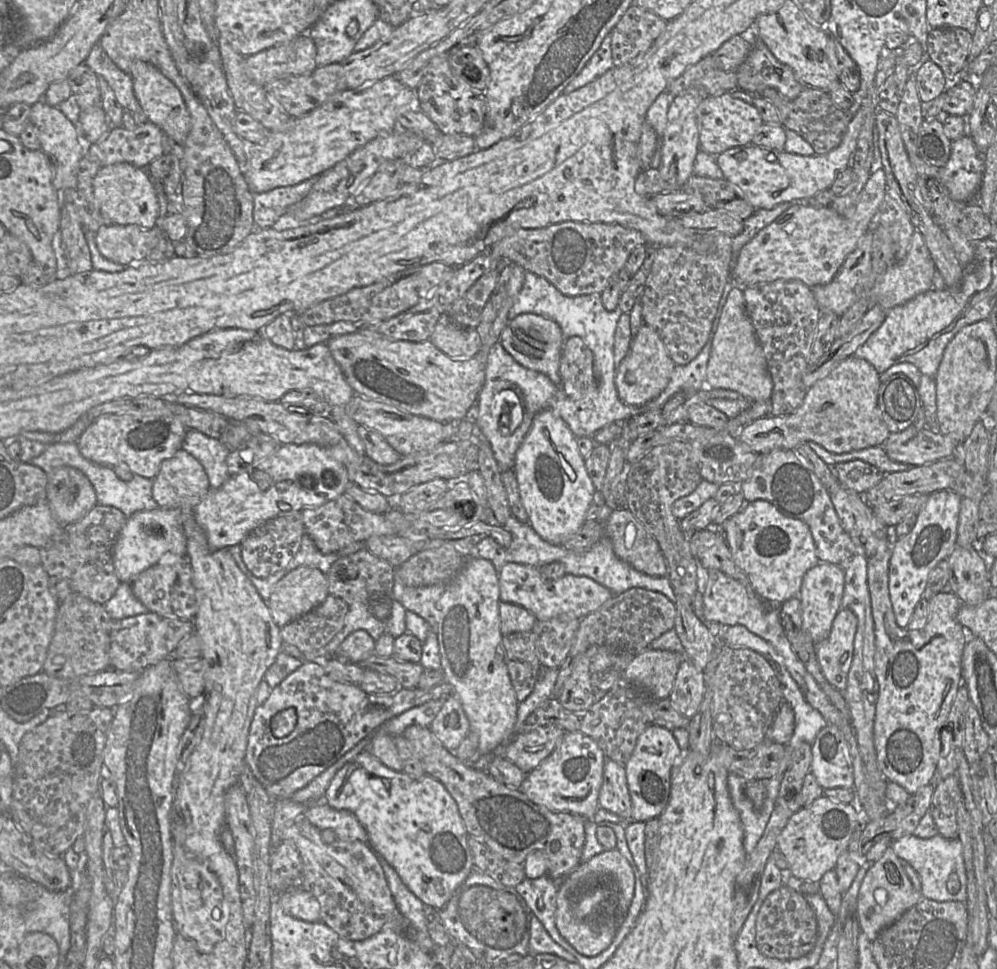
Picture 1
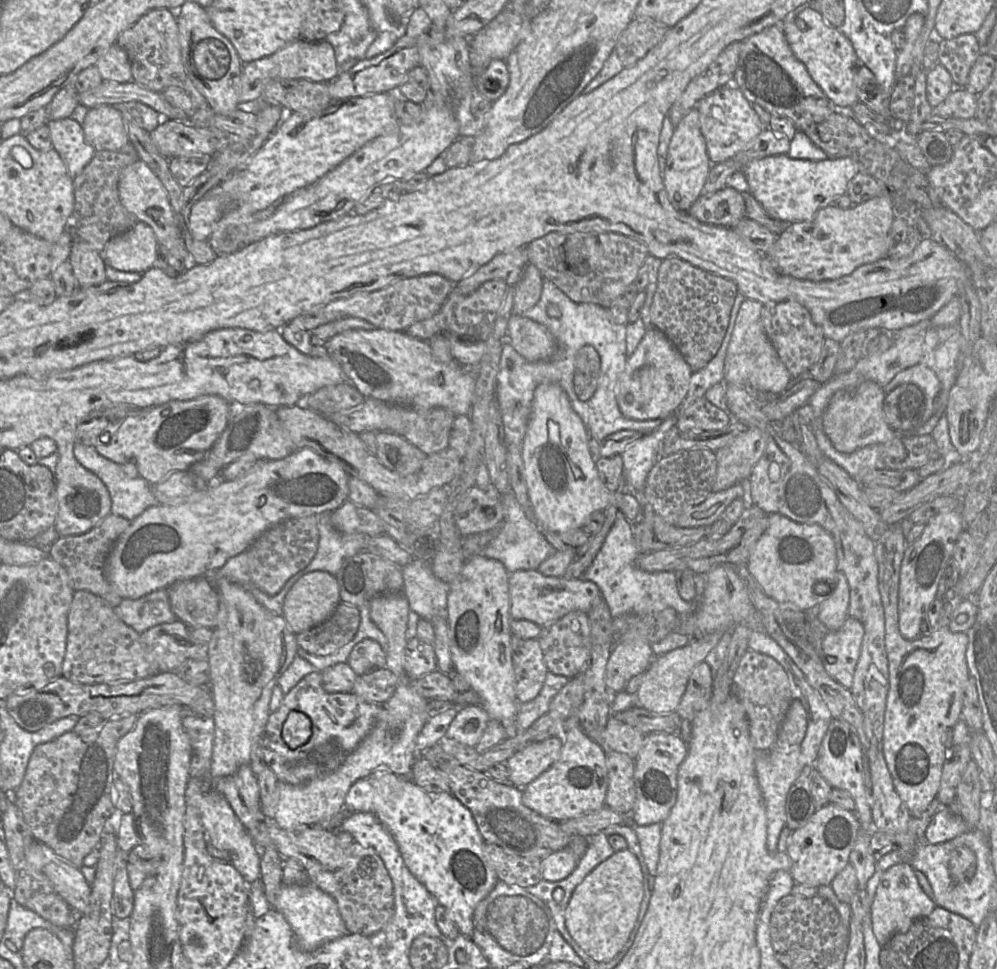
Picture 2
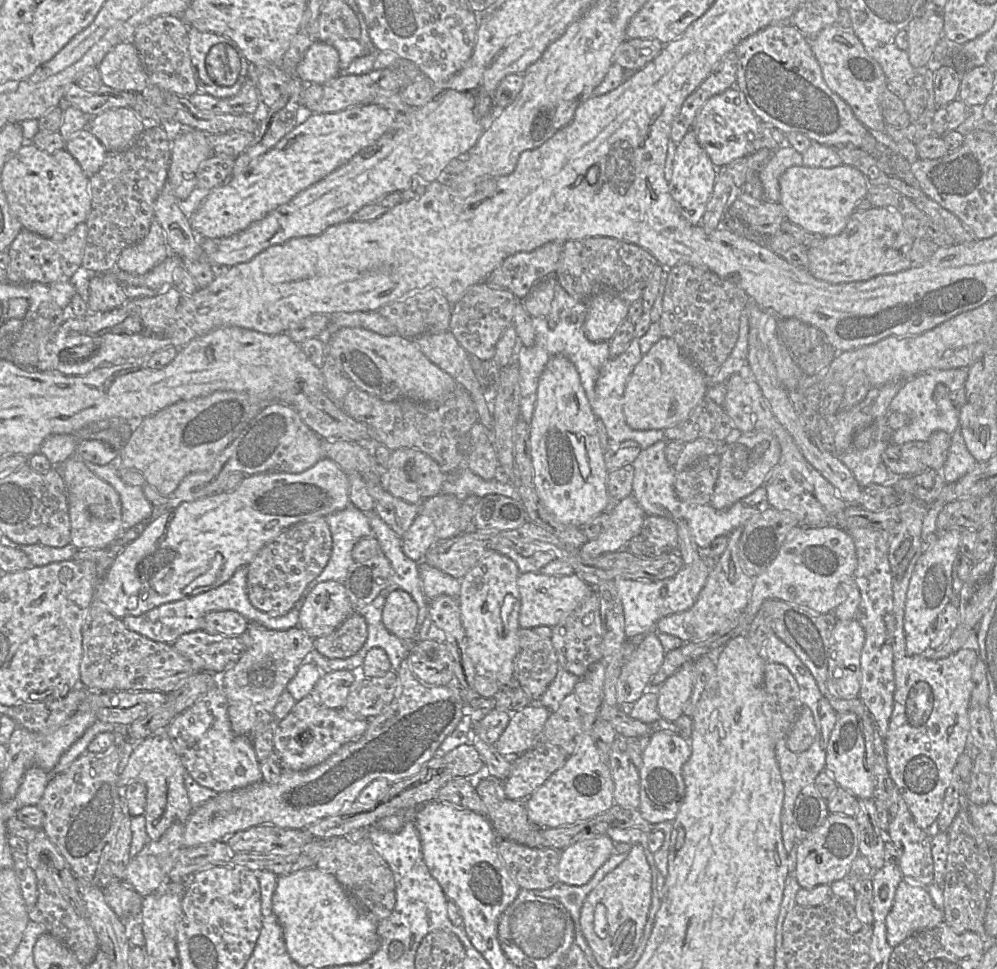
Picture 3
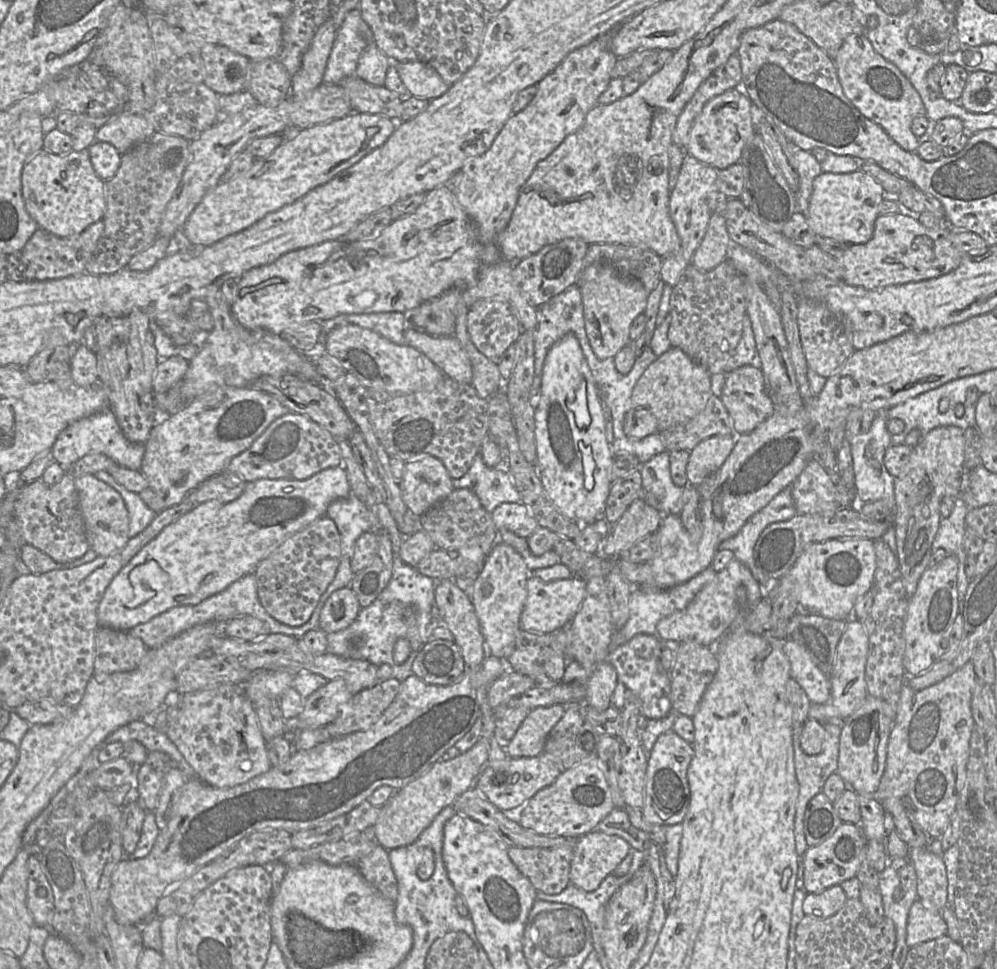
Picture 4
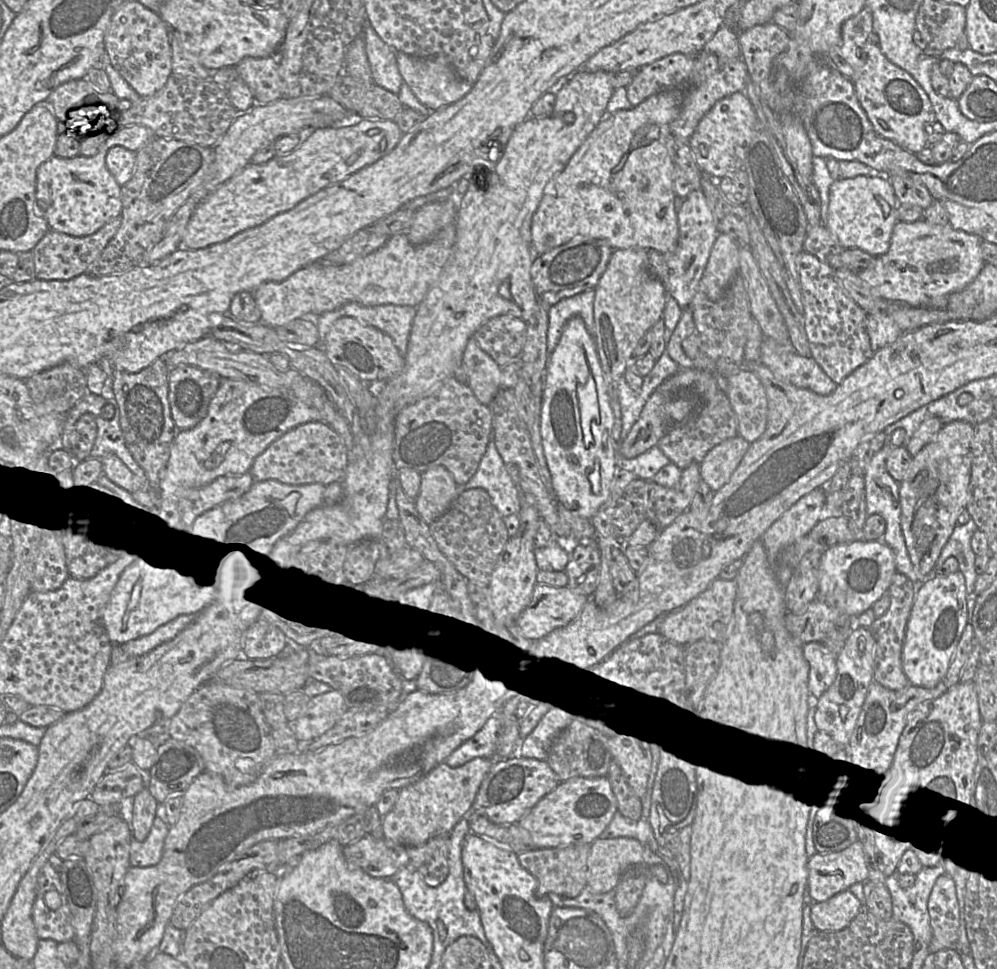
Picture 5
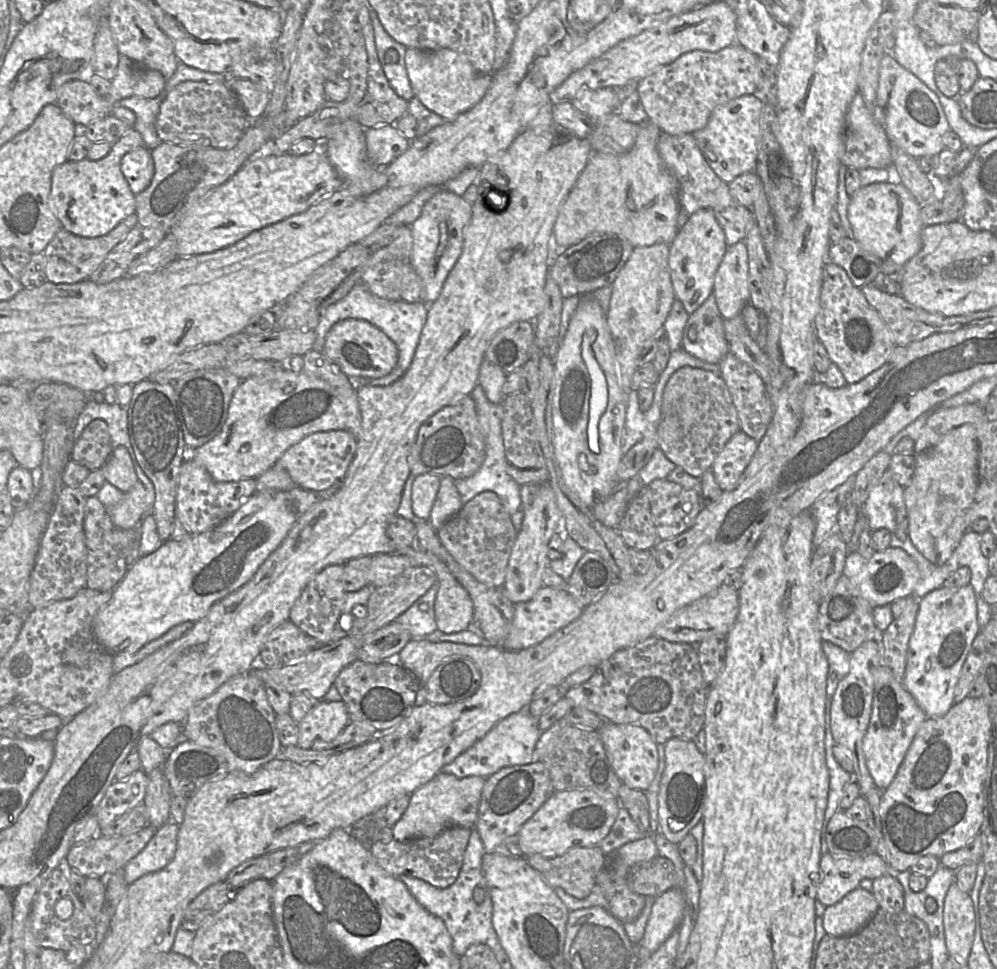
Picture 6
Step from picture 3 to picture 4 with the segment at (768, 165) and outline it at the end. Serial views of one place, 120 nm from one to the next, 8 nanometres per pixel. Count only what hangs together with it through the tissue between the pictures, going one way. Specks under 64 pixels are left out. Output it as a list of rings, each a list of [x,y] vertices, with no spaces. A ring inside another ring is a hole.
[[[796,145],[791,147],[791,151],[788,150],[787,157],[799,176],[799,188],[795,197],[799,211],[804,213],[813,191],[813,181],[823,170],[814,155]]]

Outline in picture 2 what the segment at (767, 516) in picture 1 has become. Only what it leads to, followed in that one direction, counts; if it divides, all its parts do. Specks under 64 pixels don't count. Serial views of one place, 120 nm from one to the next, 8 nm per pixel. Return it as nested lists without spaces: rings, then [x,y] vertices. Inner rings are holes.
[[[769,514],[769,524],[756,542],[747,564],[748,571],[769,597],[793,610],[807,610],[817,607],[828,595],[814,592],[818,582],[832,586],[837,582],[838,567],[835,542],[832,536],[821,526],[795,522],[781,514]]]

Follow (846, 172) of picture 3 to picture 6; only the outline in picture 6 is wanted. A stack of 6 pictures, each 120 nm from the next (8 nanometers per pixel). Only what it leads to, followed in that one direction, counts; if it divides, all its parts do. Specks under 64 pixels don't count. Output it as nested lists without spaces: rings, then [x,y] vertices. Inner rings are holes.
[[[879,182],[862,186],[850,196],[848,205],[848,220],[852,228],[851,237],[879,259],[904,265],[922,248],[921,233],[925,225],[921,219],[920,210],[920,203],[901,183]]]

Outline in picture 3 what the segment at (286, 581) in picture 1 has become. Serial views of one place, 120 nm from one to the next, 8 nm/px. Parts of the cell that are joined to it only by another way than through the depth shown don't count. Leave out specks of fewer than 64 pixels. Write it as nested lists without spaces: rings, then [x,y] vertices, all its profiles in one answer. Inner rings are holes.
[[[318,583],[307,595],[299,609],[298,627],[313,639],[333,633],[354,612],[342,583]]]

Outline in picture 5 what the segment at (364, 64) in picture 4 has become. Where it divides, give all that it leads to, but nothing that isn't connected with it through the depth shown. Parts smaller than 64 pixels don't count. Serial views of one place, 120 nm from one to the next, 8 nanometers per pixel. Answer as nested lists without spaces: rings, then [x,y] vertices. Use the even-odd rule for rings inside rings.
[[[367,20],[364,26],[364,37],[373,82],[398,95],[404,81],[397,66],[397,51],[378,36]]]

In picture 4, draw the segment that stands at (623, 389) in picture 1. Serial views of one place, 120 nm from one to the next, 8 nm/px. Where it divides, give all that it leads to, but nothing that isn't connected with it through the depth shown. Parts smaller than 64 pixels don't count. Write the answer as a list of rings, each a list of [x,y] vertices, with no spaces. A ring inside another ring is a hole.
[[[671,347],[658,356],[637,381],[626,413],[624,432],[631,438],[644,438],[684,424],[700,413],[711,396],[710,373],[681,349]]]

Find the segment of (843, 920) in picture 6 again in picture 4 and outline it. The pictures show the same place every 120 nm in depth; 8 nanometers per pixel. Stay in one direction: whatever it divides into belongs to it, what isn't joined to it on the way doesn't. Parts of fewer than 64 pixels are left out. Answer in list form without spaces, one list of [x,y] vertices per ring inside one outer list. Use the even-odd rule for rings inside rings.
[[[832,886],[820,894],[807,893],[802,904],[805,915],[825,919],[836,914],[848,897],[839,886]]]

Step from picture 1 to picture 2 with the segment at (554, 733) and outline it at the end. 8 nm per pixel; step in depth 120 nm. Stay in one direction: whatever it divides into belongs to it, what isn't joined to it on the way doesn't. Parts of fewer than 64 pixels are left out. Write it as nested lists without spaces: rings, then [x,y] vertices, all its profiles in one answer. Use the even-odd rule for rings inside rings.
[[[551,737],[516,752],[506,761],[508,782],[520,789],[526,787],[552,766],[560,755],[562,745],[561,738]]]

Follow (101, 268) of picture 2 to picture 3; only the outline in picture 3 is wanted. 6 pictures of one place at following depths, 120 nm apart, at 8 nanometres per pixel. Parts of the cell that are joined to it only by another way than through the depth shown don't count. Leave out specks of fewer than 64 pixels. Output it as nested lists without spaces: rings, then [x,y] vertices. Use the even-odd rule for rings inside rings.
[[[113,273],[94,274],[89,280],[89,312],[109,312],[120,307],[127,295]]]

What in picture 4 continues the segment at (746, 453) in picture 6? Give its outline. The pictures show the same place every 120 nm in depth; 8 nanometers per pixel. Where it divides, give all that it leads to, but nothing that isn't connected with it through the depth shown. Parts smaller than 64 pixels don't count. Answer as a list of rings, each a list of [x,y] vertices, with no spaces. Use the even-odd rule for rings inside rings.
[[[731,435],[714,436],[701,441],[690,453],[687,464],[689,483],[697,486],[703,480],[716,474],[732,452],[737,437]]]

